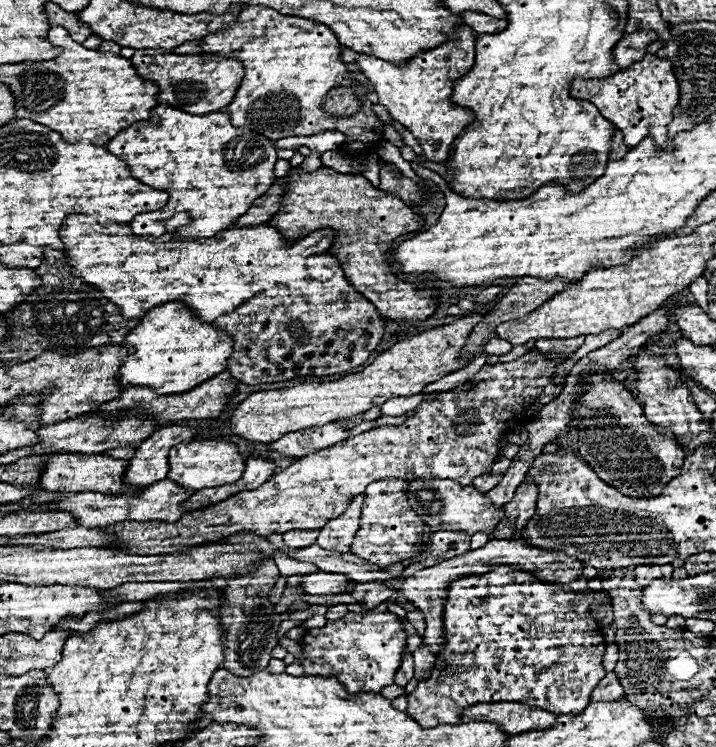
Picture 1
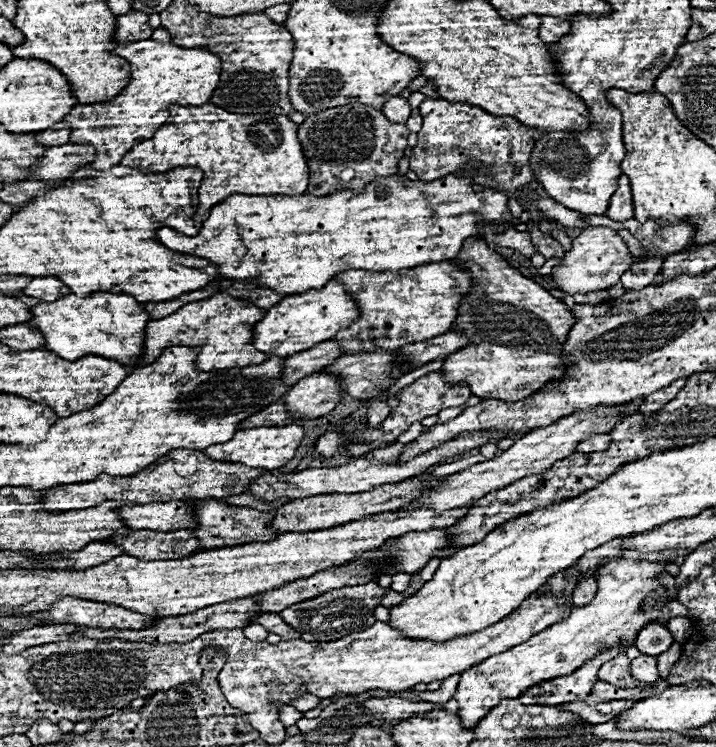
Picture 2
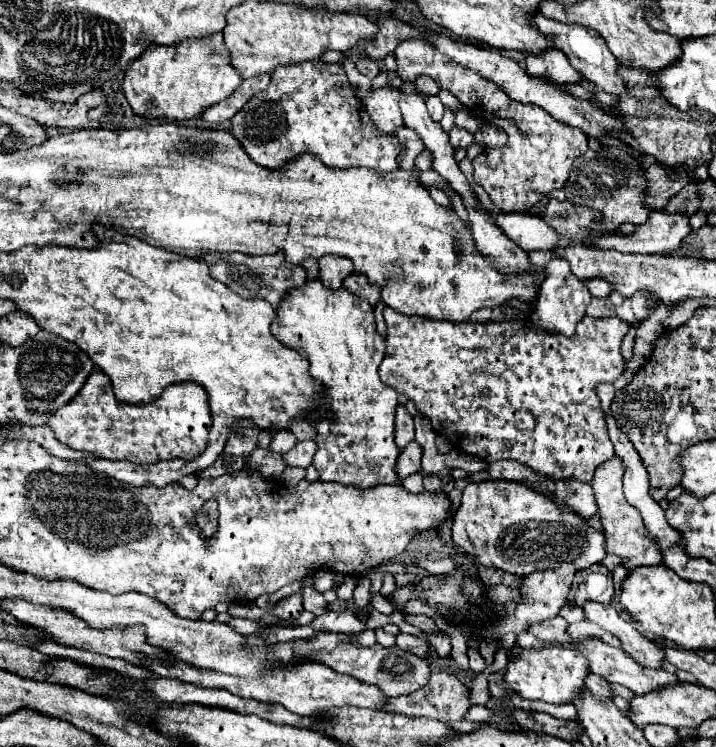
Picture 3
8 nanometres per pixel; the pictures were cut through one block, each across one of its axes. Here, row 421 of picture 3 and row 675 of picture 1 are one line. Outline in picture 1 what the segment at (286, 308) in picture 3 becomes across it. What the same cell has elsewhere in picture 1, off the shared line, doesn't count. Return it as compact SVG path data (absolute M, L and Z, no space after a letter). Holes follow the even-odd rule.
M348 612L344 618L328 622L322 628L312 628L304 636L304 672L308 676L336 676L338 682L350 692L380 692L382 688L394 684L394 674L402 662L402 652L406 648L406 632L392 612Z

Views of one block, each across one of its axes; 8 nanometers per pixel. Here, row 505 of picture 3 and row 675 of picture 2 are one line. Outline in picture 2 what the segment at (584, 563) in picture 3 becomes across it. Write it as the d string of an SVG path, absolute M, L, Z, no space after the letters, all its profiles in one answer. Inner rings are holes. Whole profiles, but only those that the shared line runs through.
M622 558L612 560L598 570L598 592L592 602L582 608L572 604L568 618L548 626L540 634L534 634L530 640L464 670L460 674L460 684L454 696L460 702L458 716L462 718L462 724L474 728L476 722L488 714L488 710L500 704L500 700L518 698L526 688L534 684L572 674L572 670L576 670L584 658L592 658L604 646L634 642L638 630L646 622L656 620L658 614L654 608L638 612L640 604L652 590L666 594L666 588L656 580L656 574L660 572L664 572L662 562L638 562Z

